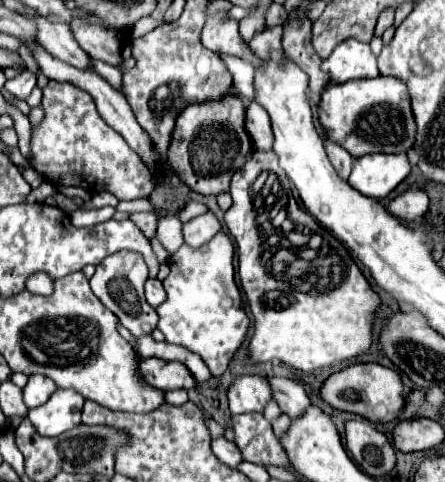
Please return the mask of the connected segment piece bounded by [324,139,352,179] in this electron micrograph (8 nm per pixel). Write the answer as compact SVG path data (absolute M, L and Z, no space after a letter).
M328 139L324 141L324 147L326 147L326 153L328 153L328 157L330 157L336 173L342 175L344 179L348 179L348 175L352 171L352 155L344 147L340 147L336 143L330 143Z

